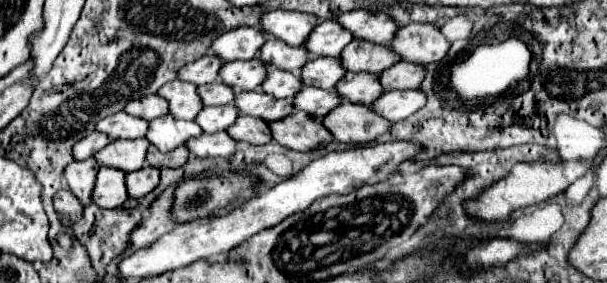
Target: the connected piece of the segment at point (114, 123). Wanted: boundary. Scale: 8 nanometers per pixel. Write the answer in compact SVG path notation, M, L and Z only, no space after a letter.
M125 111L109 115L109 117L101 119L95 125L97 131L109 135L111 139L137 139L137 137L145 137L147 127L149 127L147 121L143 121L139 117L133 117L133 115L127 115Z

